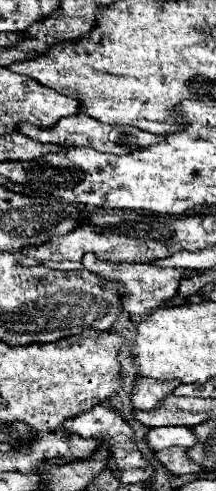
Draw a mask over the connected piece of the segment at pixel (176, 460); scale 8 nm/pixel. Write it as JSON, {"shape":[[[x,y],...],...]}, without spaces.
{"shape":[[[172,449],[172,451],[160,451],[154,453],[154,461],[158,461],[170,475],[188,475],[188,473],[200,473],[200,469],[194,463],[188,463],[184,459],[186,449]]]}

